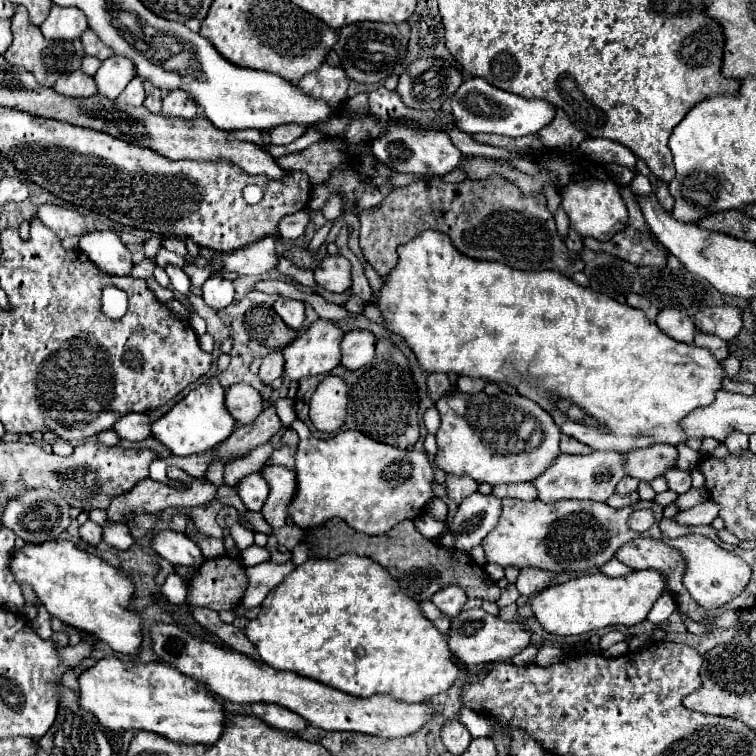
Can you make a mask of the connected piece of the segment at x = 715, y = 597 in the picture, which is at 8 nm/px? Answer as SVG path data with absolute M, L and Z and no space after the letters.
M698 534L680 536L680 538L670 540L668 544L678 548L682 552L682 556L686 558L688 568L686 568L686 574L684 574L684 586L688 588L692 598L706 610L714 610L714 608L720 608L720 606L728 604L750 582L750 576L752 576L750 566L740 556L720 548L718 544L714 544L706 536L698 536Z

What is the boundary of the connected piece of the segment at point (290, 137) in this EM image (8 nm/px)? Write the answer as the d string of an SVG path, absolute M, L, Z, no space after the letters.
M286 124L286 126L278 126L270 130L270 142L272 144L290 144L296 138L300 138L308 128L300 126L300 124Z

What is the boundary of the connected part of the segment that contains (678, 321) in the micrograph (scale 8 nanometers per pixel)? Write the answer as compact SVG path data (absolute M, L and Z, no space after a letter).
M676 308L662 310L656 318L656 324L660 326L660 330L664 334L672 336L678 342L686 342L686 344L694 342L694 334L696 334L694 322L684 312L680 312Z

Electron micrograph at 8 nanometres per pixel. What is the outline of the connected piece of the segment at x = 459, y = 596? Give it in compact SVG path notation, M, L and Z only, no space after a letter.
M460 586L442 588L442 590L438 590L438 592L432 596L432 602L434 602L444 614L448 614L448 616L456 616L456 614L462 610L462 606L464 606L466 600L468 600L468 596L466 596L466 592L464 592Z

